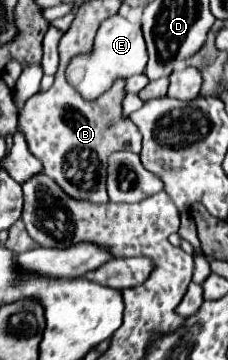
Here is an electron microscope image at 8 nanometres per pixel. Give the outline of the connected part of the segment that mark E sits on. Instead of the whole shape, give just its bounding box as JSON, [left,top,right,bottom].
[66,16,148,100]

